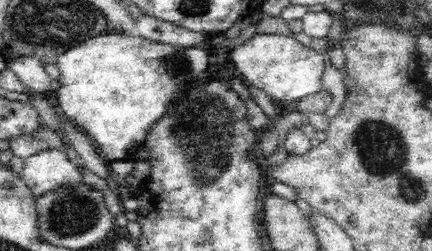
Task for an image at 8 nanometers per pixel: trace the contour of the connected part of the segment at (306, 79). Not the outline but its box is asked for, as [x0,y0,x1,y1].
[230,33,329,103]

